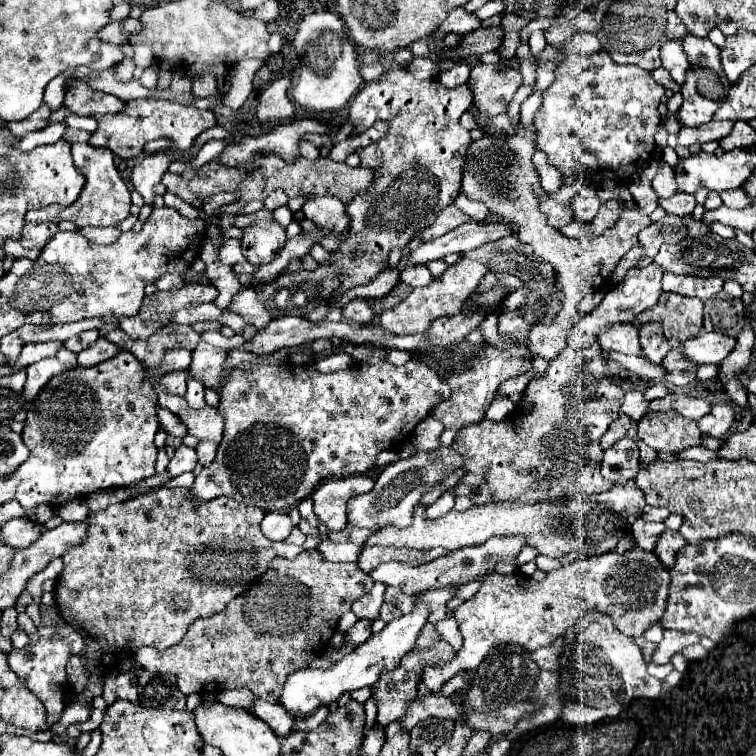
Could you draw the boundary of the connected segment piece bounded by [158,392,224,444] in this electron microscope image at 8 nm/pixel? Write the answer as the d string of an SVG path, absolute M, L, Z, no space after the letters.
M160 392L158 396L158 406L170 410L176 414L186 426L188 434L196 436L198 440L208 438L210 442L218 444L222 440L222 430L224 430L224 418L216 412L216 408L202 408L202 410L192 410L184 398L180 396L170 396L166 392Z

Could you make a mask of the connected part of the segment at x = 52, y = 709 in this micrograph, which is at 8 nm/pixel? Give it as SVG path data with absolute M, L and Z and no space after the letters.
M58 632L54 634L52 640L38 640L34 646L28 646L22 650L12 650L8 654L10 668L26 684L26 688L30 688L30 692L44 704L46 716L48 716L48 726L54 726L64 710L64 698L68 694L68 680L66 680L64 668L66 668L68 658L70 658L70 648L68 648L68 644L64 644L60 640Z

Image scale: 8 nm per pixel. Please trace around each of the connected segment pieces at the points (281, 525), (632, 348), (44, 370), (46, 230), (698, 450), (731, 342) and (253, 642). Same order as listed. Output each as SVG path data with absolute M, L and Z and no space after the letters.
M268 512L260 522L260 530L268 540L286 540L292 532L290 516L284 512Z
M634 324L608 326L600 336L600 344L604 350L616 350L630 356L642 356L642 348L638 342L638 328Z
M46 358L46 360L40 360L36 364L30 364L26 368L26 376L28 378L26 378L26 386L24 386L24 392L22 392L26 402L32 402L38 396L38 392L44 388L44 384L54 374L62 374L68 368L72 368L72 366L66 366L66 364L58 362L58 358Z
M44 222L44 224L26 224L22 230L22 238L20 244L24 248L36 248L42 250L46 246L46 242L58 232L58 226L52 222Z
M694 446L694 448L690 448L690 450L680 450L680 452L674 454L674 456L676 456L678 460L688 458L688 460L700 460L700 462L712 462L712 460L718 458L716 452L712 452L712 450L704 448L704 446Z
M700 332L682 346L686 356L698 364L720 364L736 346L736 338L722 332Z
M318 550L302 552L292 560L276 556L274 562L270 562L270 570L266 570L266 574L258 578L258 582L254 582L254 586L250 586L246 592L234 598L224 612L194 622L178 644L162 652L150 646L142 646L140 650L134 652L134 660L140 662L152 674L158 672L176 674L178 690L186 696L194 692L218 694L232 688L248 688L258 698L278 704L286 676L298 668L310 666L314 658L324 656L330 650L330 638L338 628L340 616L344 612L350 612L352 602L368 594L372 586L374 586L372 578L364 574L354 562L334 564L328 562Z

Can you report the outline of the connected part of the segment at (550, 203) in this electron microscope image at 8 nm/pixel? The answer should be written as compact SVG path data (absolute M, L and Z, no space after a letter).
M546 196L540 202L540 210L548 216L548 224L556 230L560 230L562 226L566 226L568 222L572 222L572 206L570 204L560 204L556 200L552 200L550 196Z

